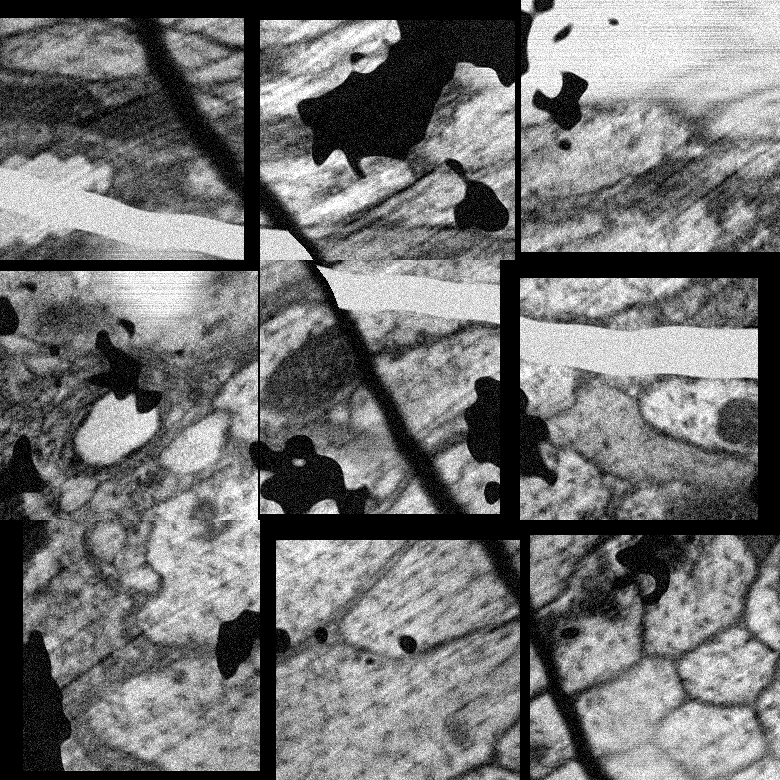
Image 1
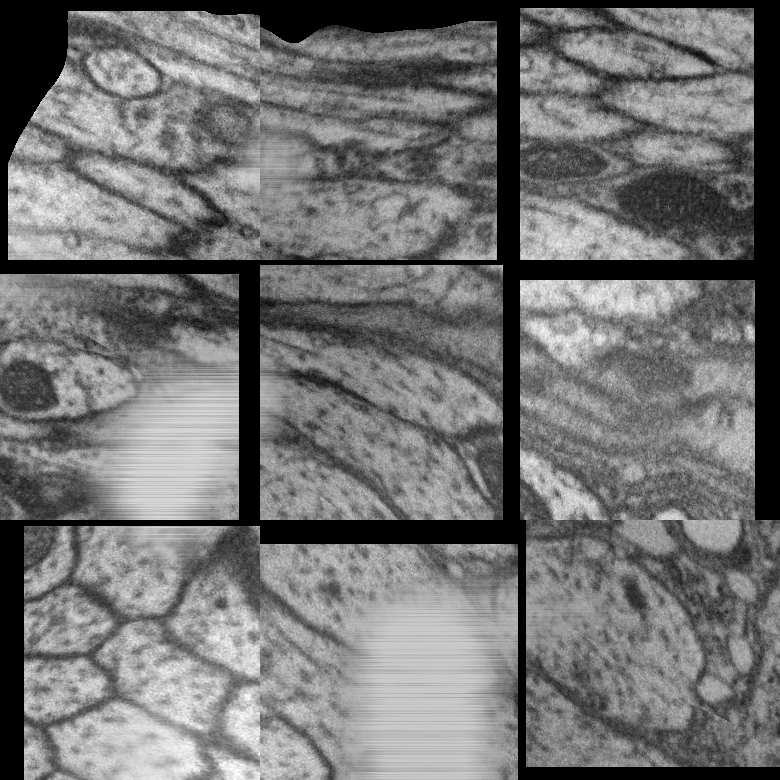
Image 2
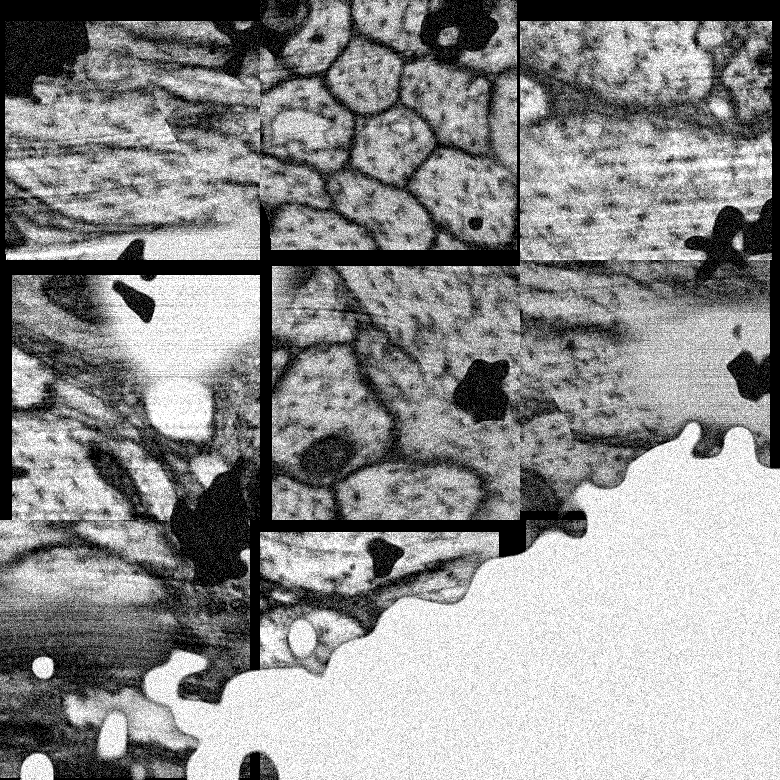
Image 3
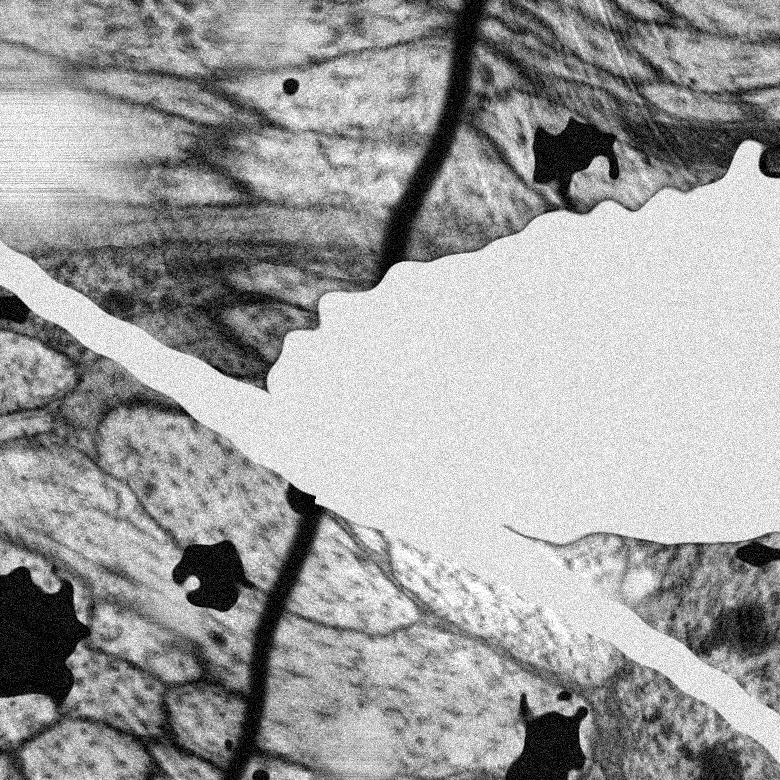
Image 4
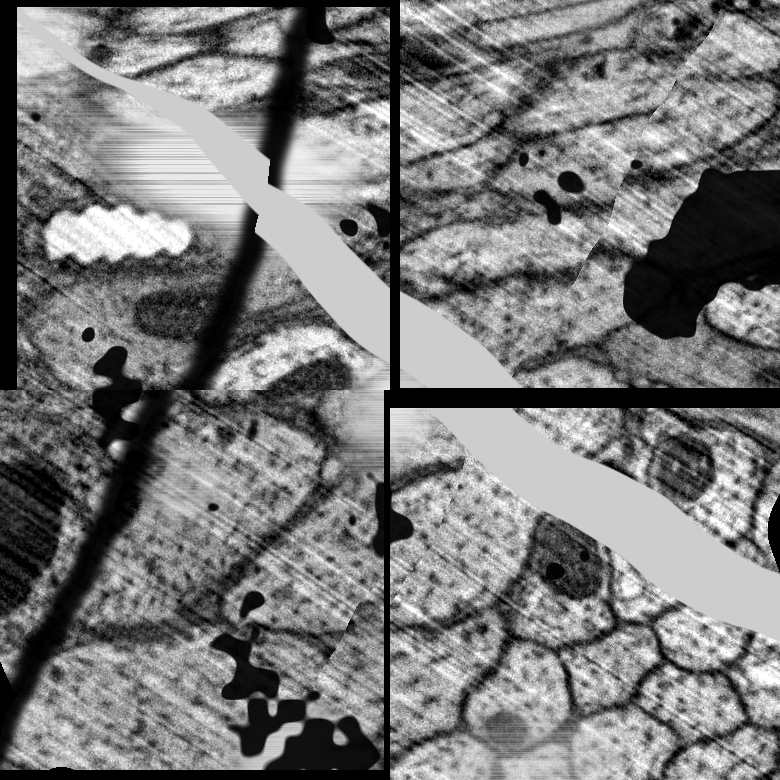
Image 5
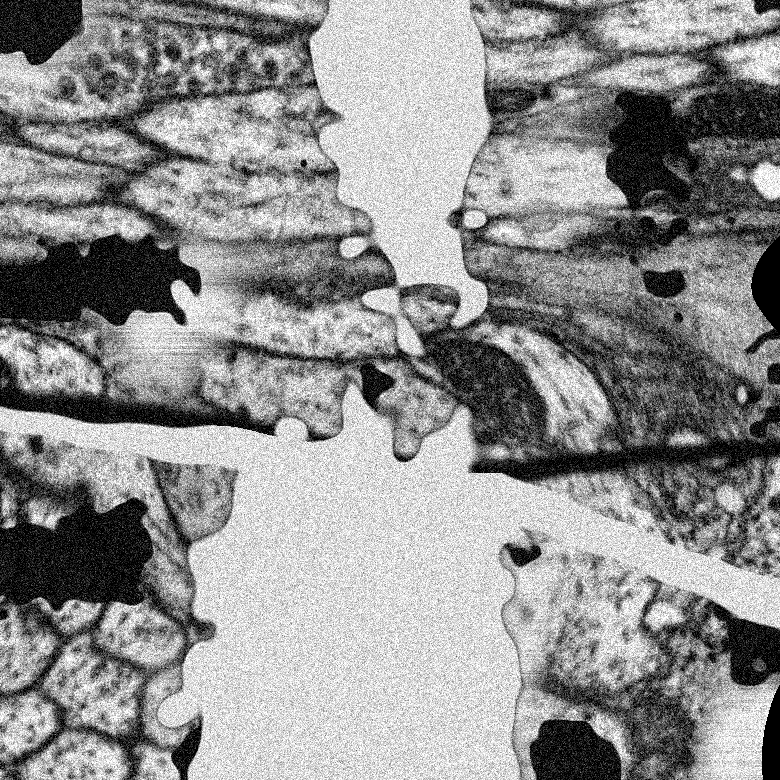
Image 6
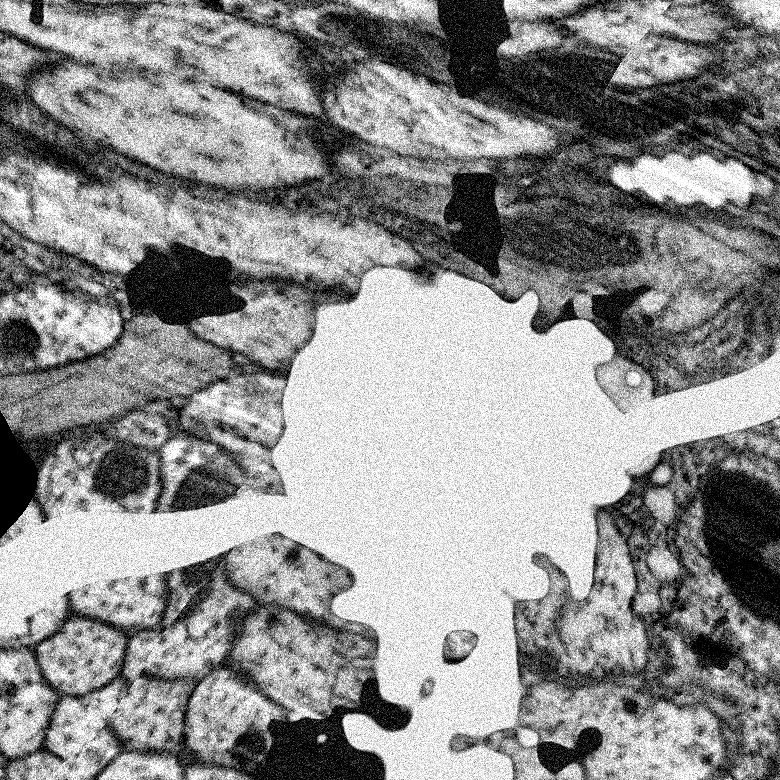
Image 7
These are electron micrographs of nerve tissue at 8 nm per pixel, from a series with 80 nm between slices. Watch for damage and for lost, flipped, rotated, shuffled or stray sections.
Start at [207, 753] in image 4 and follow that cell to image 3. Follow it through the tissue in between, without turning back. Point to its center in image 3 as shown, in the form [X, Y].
[315, 420]

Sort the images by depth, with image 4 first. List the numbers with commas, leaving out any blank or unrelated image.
4, 6, 2, 1, 7, 5, 3

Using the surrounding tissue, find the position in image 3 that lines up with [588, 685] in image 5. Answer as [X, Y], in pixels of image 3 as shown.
[467, 126]

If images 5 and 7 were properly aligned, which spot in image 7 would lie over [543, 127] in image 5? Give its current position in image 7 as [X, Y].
[258, 92]

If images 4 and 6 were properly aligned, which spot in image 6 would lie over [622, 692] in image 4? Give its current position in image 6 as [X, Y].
[652, 703]

